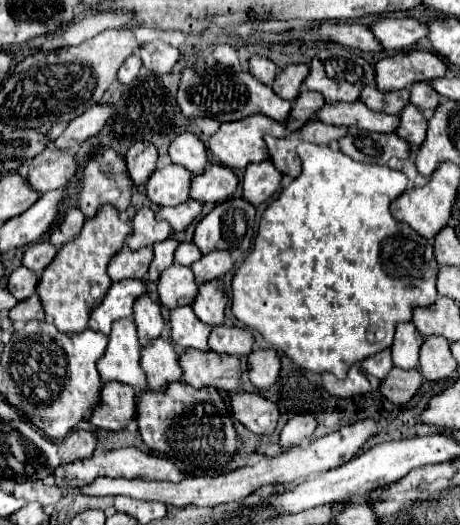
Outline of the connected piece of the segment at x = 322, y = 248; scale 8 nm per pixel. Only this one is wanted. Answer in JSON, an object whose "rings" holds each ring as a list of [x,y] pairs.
{"rings":[[[302,141],[298,145],[298,155],[302,159],[302,173],[296,177],[282,193],[272,201],[272,205],[264,211],[260,221],[260,231],[254,243],[252,253],[248,259],[240,265],[232,279],[232,313],[238,321],[242,321],[248,329],[260,331],[260,335],[274,347],[286,353],[298,367],[312,371],[312,373],[332,373],[338,379],[346,377],[346,371],[370,355],[384,351],[392,345],[394,331],[398,323],[412,321],[414,307],[430,307],[436,303],[436,277],[438,277],[438,263],[434,259],[432,243],[428,243],[422,235],[412,231],[412,227],[398,223],[390,213],[390,203],[396,199],[396,195],[402,195],[408,189],[408,177],[400,171],[394,171],[390,167],[380,165],[366,165],[350,159],[340,149],[332,149],[328,145],[316,145]]]}

